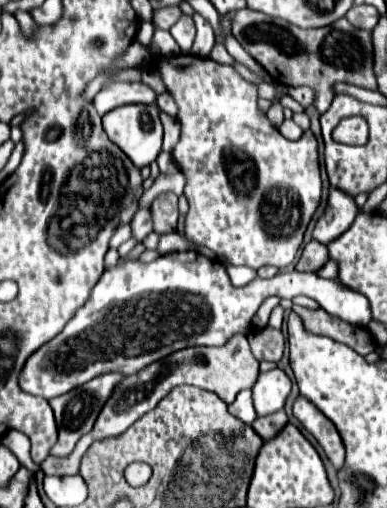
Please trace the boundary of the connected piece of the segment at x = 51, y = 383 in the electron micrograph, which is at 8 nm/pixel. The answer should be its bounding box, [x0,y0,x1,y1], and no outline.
[19,251,371,399]

